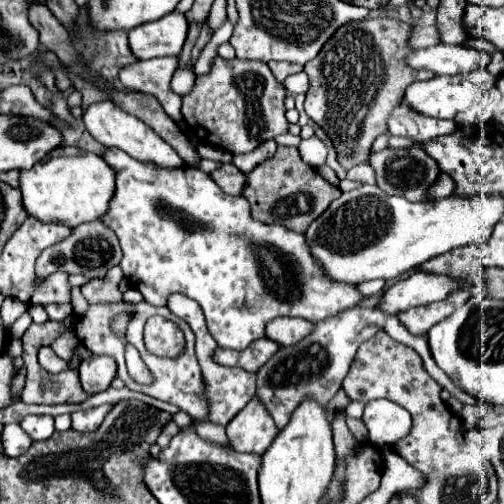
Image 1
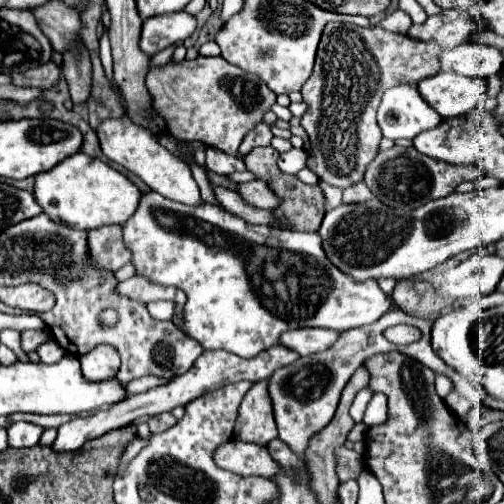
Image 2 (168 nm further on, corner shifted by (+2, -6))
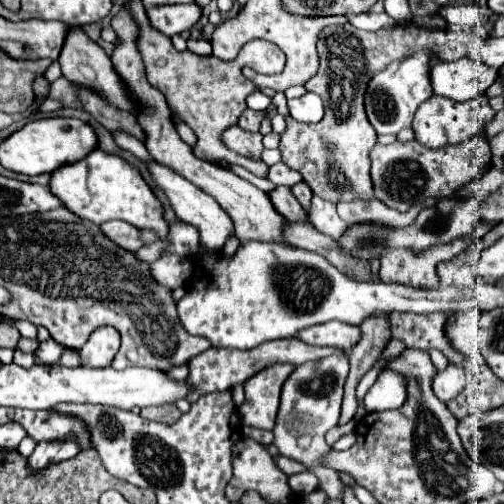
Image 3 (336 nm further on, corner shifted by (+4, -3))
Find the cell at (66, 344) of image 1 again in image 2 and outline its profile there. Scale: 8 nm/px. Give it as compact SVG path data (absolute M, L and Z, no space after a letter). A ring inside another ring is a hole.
M51 340L51 342L41 344L41 346L37 348L37 354L41 356L41 360L43 360L45 364L55 364L55 362L61 360L61 356L65 354L65 350L61 350L61 346L57 346L55 340Z

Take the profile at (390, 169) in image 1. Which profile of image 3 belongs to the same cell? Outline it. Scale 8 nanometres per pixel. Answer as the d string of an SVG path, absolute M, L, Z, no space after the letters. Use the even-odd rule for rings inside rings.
M485 127L479 129L479 135L473 135L459 145L447 145L445 149L423 147L417 139L407 143L395 141L391 145L377 143L369 157L375 197L397 211L407 211L427 197L451 197L459 187L469 185L491 169L491 149Z

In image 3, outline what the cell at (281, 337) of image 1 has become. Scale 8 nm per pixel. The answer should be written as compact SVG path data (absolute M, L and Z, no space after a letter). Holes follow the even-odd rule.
M331 321L331 323L323 323L323 325L315 325L315 327L303 329L297 337L303 339L305 343L309 343L309 345L339 347L339 349L349 351L351 347L355 347L355 343L359 343L361 329L359 327L351 327L349 323Z

